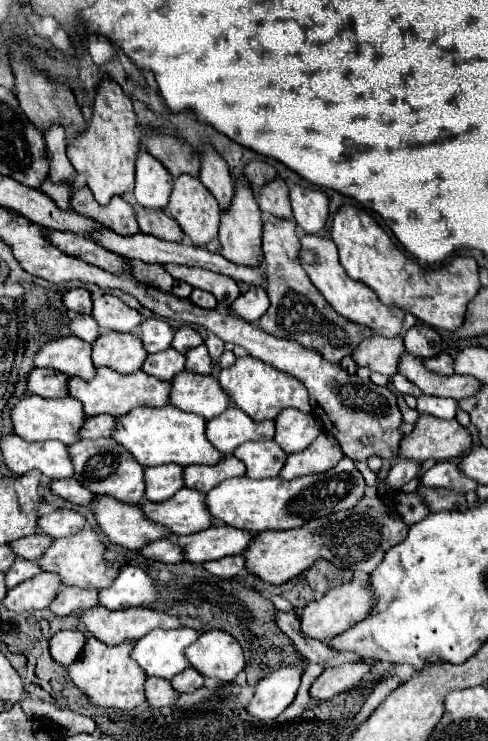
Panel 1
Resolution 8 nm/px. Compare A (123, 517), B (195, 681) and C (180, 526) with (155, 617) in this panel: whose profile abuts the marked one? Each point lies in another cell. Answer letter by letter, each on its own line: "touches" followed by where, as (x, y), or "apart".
A: apart
B: apart
C: apart

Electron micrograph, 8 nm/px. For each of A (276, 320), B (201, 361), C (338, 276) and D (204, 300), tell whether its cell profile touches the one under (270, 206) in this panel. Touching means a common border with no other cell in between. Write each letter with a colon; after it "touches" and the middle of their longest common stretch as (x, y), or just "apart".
A: touches (278, 217)
B: apart
C: apart
D: apart

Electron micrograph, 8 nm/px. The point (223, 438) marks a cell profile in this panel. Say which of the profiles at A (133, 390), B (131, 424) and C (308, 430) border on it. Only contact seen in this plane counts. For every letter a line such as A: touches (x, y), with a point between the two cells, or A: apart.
A: apart
B: touches (209, 442)
C: touches (274, 429)

